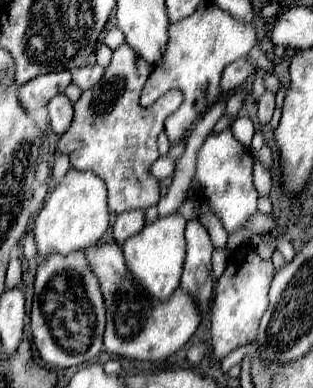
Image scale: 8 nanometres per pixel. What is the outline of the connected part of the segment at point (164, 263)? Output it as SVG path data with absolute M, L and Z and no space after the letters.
M174 212L174 214L154 220L152 224L146 224L136 236L124 242L124 256L126 256L128 270L154 298L164 300L180 286L180 274L184 266L184 256L186 256L182 252L184 226L186 226L186 218Z

